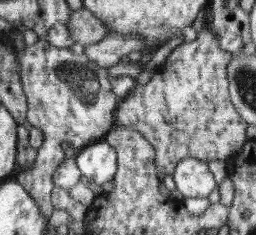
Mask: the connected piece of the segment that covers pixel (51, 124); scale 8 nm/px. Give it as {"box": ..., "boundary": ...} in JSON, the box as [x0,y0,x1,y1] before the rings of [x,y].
{"box":[16,39,121,218],"boundary":[[[44,39],[16,52],[18,75],[24,87],[27,100],[27,121],[43,134],[42,146],[37,148],[34,165],[16,176],[22,185],[36,200],[42,209],[42,215],[50,218],[54,179],[53,172],[65,159],[62,142],[68,142],[69,148],[76,152],[103,140],[114,127],[115,112],[121,98],[111,89],[108,71],[92,62],[88,56],[75,54],[70,48],[58,48]]]}

